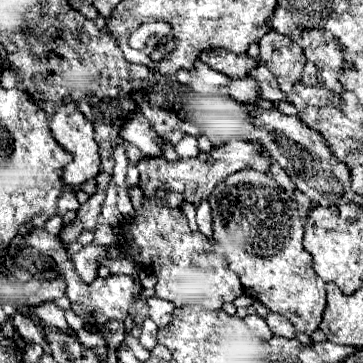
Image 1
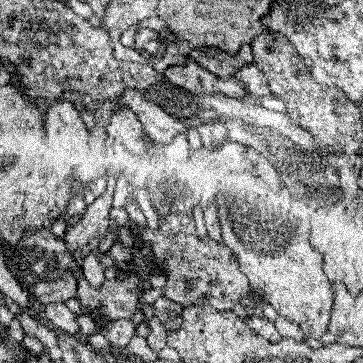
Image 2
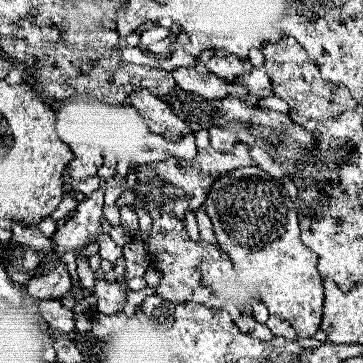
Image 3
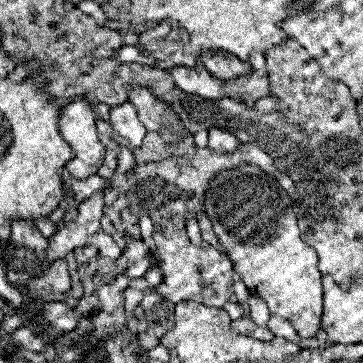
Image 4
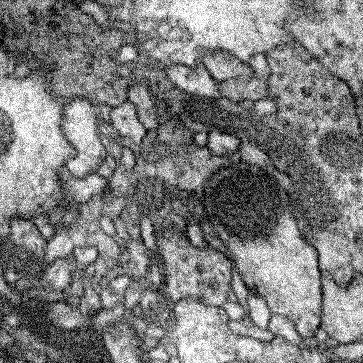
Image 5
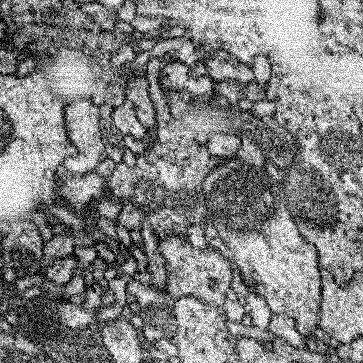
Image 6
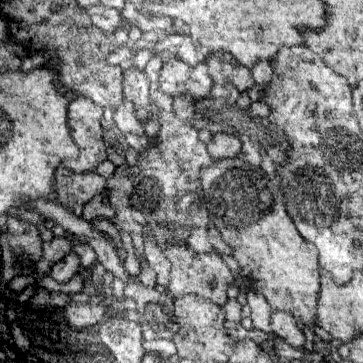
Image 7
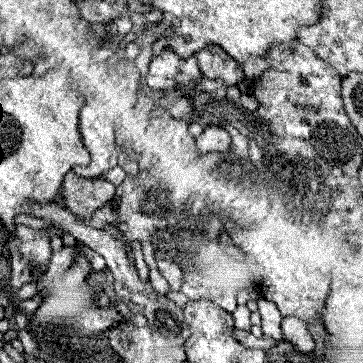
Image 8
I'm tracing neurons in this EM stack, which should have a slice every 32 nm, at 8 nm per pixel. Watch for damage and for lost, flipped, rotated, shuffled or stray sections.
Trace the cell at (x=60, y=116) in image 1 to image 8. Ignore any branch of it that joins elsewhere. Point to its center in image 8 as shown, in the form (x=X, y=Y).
(x=97, y=121)

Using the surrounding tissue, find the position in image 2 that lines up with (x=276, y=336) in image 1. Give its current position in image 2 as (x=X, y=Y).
(x=284, y=338)

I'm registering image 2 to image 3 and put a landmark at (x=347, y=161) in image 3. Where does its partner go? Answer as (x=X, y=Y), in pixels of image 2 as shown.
(x=339, y=159)

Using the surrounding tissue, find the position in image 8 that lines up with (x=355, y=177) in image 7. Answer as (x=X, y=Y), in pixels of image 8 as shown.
(x=345, y=170)

